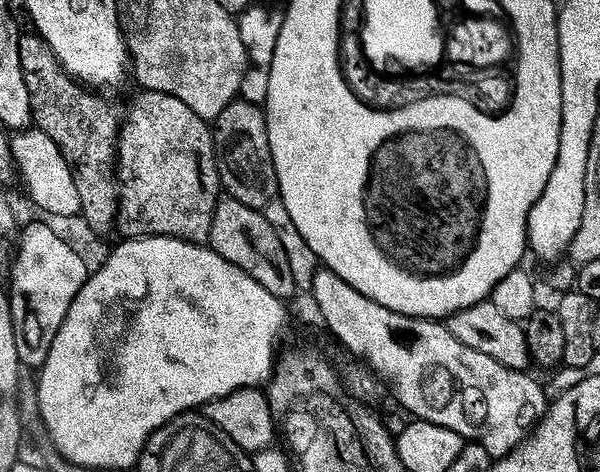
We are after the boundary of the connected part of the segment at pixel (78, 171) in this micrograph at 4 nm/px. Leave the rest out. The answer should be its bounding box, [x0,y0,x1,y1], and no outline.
[18,34,120,232]

